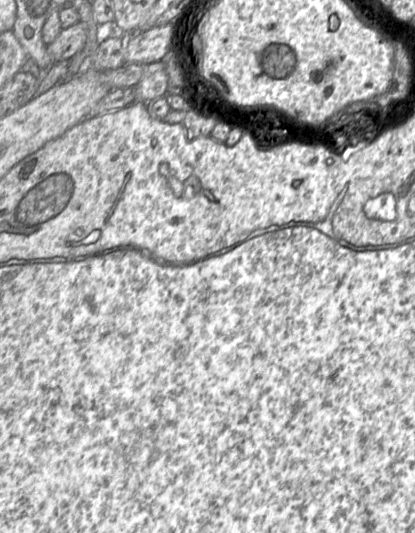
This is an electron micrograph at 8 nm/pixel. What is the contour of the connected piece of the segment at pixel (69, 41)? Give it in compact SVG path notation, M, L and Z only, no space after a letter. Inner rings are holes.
M81 21L62 29L47 50L54 62L67 61L84 48L86 43L85 24Z

